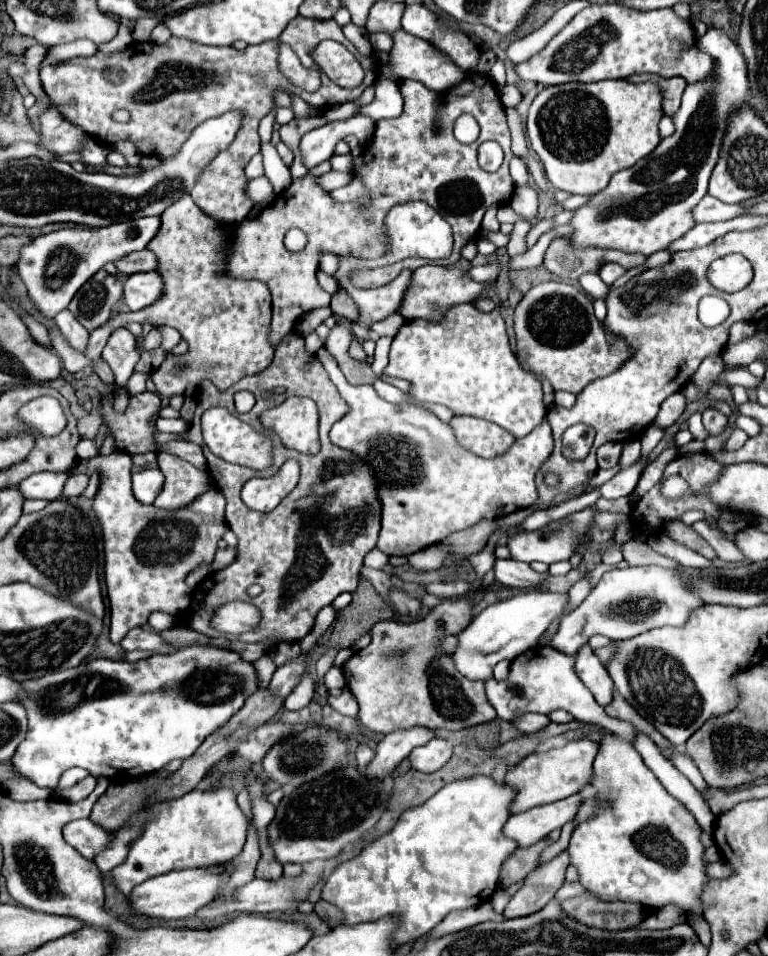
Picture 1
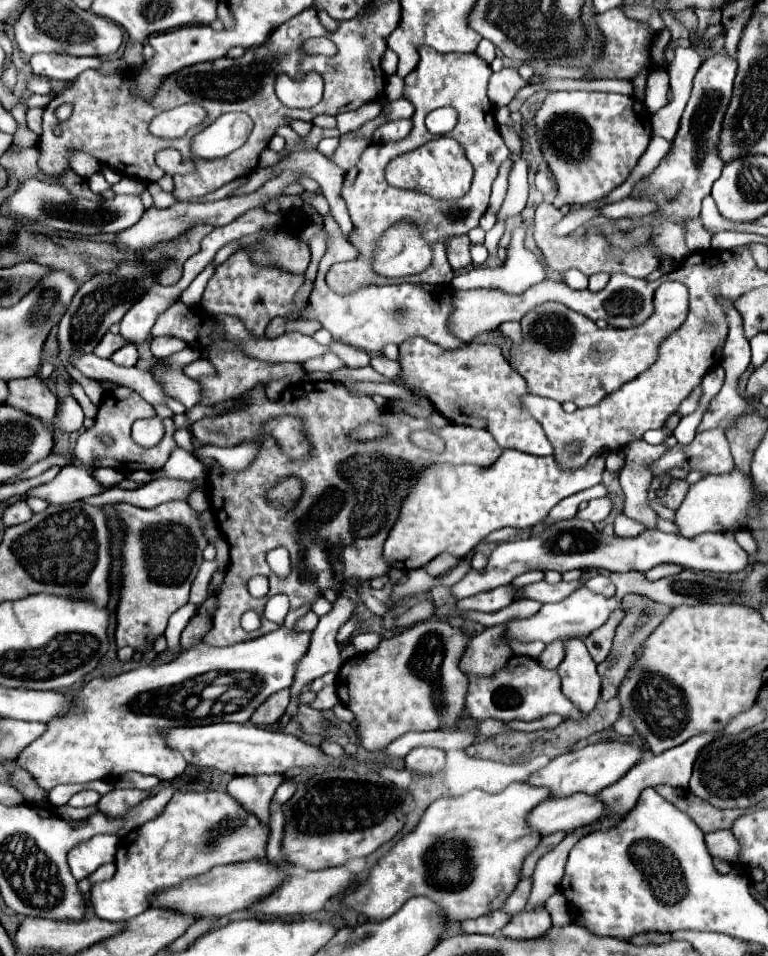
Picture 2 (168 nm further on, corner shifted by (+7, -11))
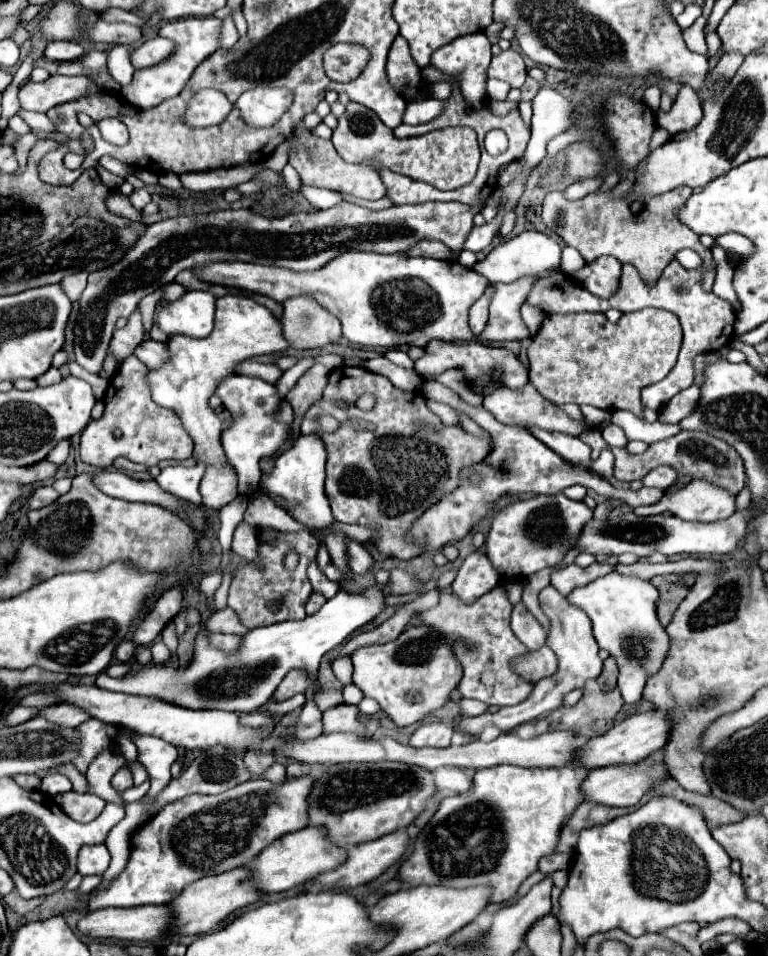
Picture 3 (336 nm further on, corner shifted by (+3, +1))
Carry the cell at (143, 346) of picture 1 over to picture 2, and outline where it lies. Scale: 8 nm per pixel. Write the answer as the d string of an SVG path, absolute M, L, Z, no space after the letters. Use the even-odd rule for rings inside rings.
M153 336L151 338L151 354L155 358L165 358L171 356L179 350L183 350L187 344L181 340L175 340L173 336Z

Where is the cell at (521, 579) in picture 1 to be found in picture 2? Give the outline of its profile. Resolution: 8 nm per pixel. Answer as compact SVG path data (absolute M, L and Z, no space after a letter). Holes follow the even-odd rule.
M541 580L541 582L535 582L535 584L523 586L523 596L545 604L545 602L559 602L559 600L567 598L575 590L577 590L577 582L557 582L557 584L549 584L549 582Z

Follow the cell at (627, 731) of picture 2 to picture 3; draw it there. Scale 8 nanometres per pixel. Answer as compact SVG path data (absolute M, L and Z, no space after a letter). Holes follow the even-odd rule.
M613 572L593 580L587 586L575 588L567 598L571 604L587 612L593 622L593 634L599 646L607 650L611 658L615 658L619 666L617 688L621 690L625 704L639 702L647 678L661 670L669 652L669 634L657 618L659 590L651 584L651 580Z

